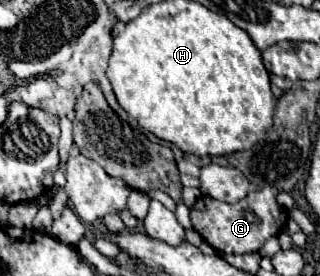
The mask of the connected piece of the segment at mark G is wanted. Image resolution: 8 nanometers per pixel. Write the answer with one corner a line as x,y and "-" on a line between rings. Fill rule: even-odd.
263,188
257,192
249,192
243,200
235,204
219,202
211,196
201,196
195,206
191,208
191,222
193,228
203,236
207,244
211,244
215,250
227,254
245,254
245,252
257,252
263,248
267,238
273,234
279,234
285,228
287,212
283,206
277,204
275,194
279,190
275,188

